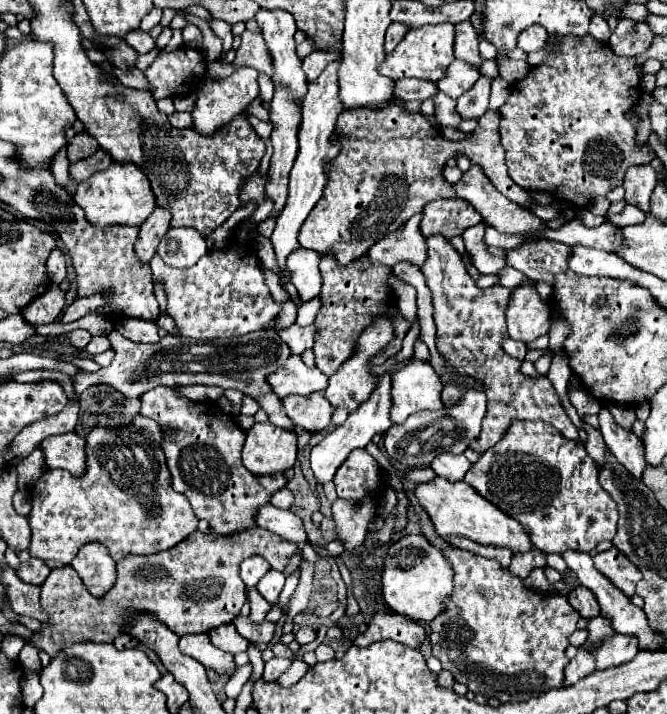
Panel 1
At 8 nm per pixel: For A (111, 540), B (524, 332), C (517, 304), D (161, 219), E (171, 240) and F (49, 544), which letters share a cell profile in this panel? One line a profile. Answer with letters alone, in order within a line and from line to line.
A F
B C
D
E

